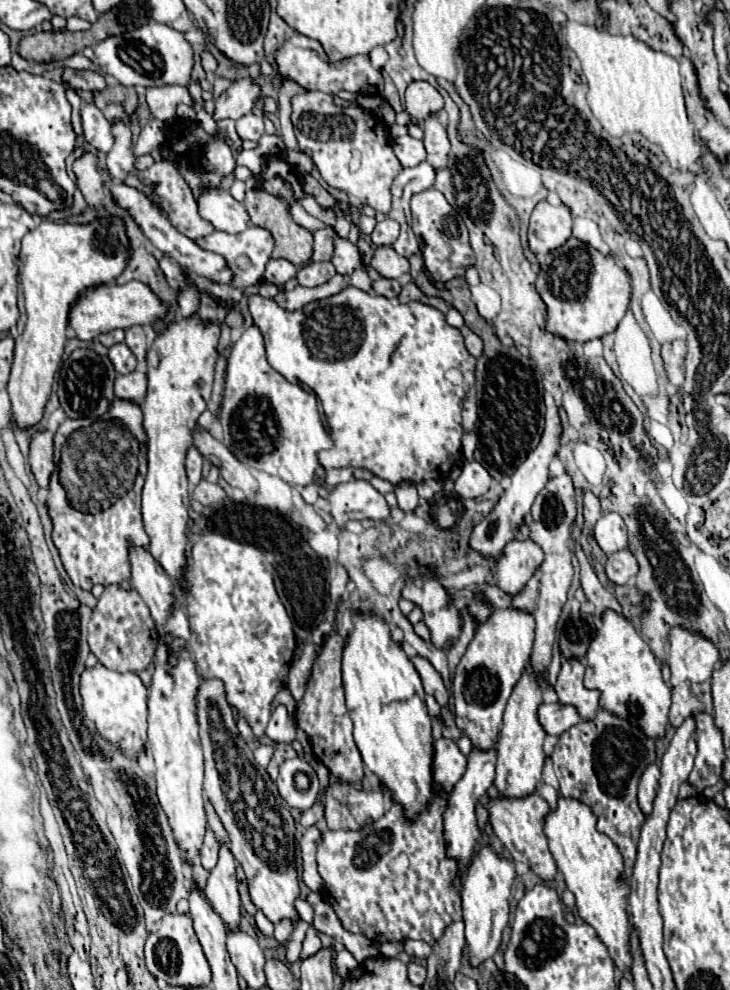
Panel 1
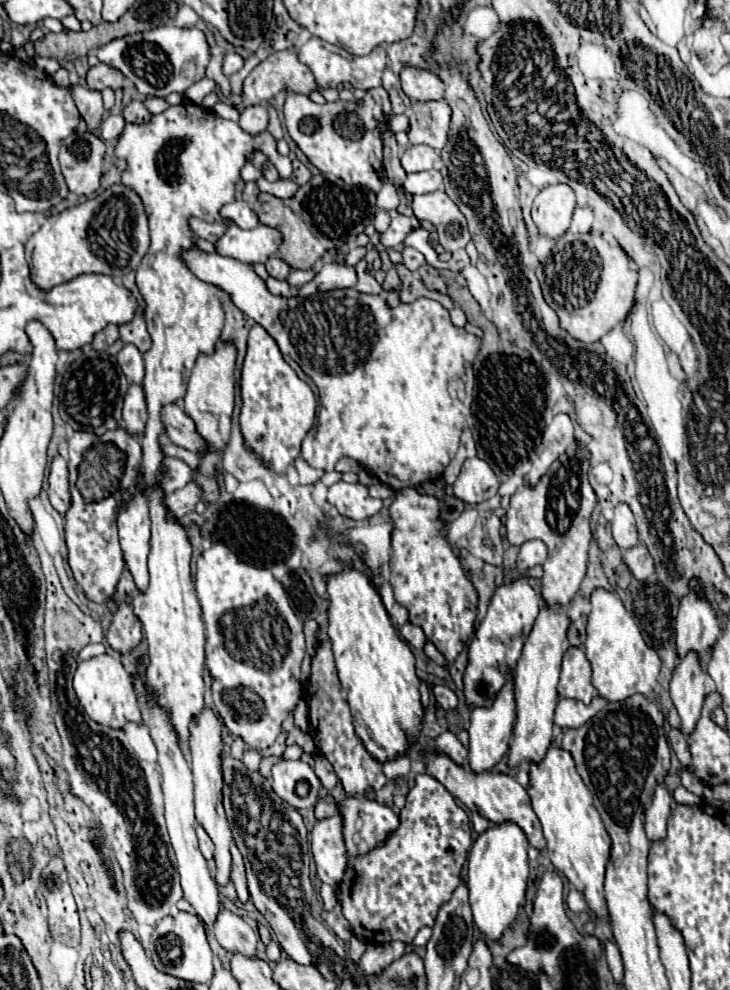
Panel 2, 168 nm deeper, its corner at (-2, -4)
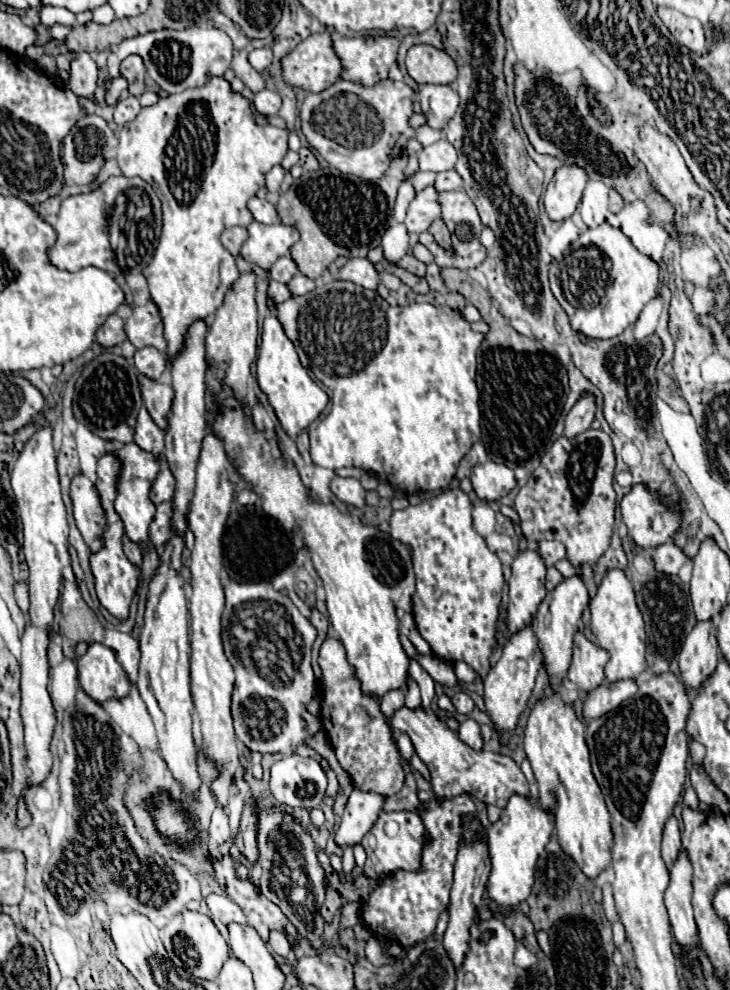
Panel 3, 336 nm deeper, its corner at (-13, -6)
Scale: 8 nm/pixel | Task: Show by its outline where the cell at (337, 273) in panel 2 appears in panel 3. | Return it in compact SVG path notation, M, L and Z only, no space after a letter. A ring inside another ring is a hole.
M350 259L340 271L336 271L334 277L352 281L366 289L376 289L380 285L380 275L368 259Z

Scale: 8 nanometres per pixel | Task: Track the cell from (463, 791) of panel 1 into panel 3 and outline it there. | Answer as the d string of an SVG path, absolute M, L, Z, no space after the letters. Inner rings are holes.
M528 625L516 631L516 635L508 637L508 641L502 647L502 657L498 659L498 663L490 669L490 673L484 679L484 703L490 713L490 719L494 721L496 729L502 733L504 741L514 731L518 717L526 707L526 701L534 689L534 679L540 667L542 667L540 645L538 645L532 625Z

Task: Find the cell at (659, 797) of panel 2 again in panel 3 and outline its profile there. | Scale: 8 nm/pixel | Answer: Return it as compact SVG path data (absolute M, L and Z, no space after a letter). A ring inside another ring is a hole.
M670 817L666 827L664 827L664 837L662 837L662 859L664 863L670 867L680 851L682 843L680 843L680 827L676 817Z

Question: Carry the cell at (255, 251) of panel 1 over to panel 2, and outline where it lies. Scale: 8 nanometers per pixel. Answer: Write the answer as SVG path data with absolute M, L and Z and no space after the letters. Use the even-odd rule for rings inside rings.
M229 225L225 235L215 243L219 255L233 257L241 263L265 263L271 253L281 245L281 233L267 225L259 225L255 229L243 231L237 225Z

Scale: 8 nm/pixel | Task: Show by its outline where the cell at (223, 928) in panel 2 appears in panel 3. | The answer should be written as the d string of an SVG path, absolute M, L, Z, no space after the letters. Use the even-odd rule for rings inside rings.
M210 893L210 895L204 897L204 901L206 901L206 905L208 905L212 917L224 921L226 925L228 925L230 921L236 921L236 923L242 923L242 925L246 923L246 917L244 917L244 913L240 911L240 907L236 907L236 903L232 903L232 899L228 899L226 895Z

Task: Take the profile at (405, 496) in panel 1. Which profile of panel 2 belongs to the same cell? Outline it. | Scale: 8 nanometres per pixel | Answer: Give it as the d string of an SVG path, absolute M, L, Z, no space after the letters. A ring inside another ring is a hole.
M401 489L395 493L395 501L389 507L391 521L395 525L393 531L393 557L391 557L391 583L395 585L395 601L401 603L409 611L409 621L413 625L419 625L425 631L425 637L435 643L439 653L453 663L455 657L463 651L465 641L473 633L473 623L477 615L477 593L469 581L469 577L463 571L461 559L455 555L455 551L449 547L449 543L443 537L437 537L437 529L443 527L439 521L439 509L441 503L435 497L421 495L417 489Z

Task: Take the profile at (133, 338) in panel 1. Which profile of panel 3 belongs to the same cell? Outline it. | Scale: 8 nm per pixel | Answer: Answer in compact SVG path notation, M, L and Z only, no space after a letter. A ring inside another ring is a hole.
M148 301L146 305L134 307L130 319L124 325L124 331L130 343L138 349L156 347L158 351L166 351L168 347L164 339L164 323L160 319L160 311L152 301Z

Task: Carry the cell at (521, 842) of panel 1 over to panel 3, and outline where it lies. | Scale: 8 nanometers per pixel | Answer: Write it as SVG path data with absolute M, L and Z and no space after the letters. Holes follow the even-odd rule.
M402 705L392 715L392 727L410 737L416 755L430 769L434 799L454 799L460 793L468 793L478 797L486 805L496 805L504 809L512 793L530 793L528 781L512 757L488 749L472 751L466 743L458 739L456 731L452 731L446 721L442 721L434 711L428 711L424 707L408 709L406 705Z

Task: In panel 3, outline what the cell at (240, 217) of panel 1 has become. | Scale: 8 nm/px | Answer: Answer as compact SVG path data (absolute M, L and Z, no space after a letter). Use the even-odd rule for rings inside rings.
M252 197L248 201L248 209L252 211L254 219L264 223L264 225L270 225L270 223L278 223L278 213L276 213L276 205L270 205L270 201L266 199L258 199L258 197Z

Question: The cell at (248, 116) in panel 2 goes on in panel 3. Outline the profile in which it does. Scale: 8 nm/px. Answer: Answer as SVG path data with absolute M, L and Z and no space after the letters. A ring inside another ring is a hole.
M262 89L262 91L258 91L256 97L254 97L254 107L256 107L256 111L262 113L262 115L266 115L266 117L278 115L280 105L282 105L282 99L280 99L280 95L278 95L276 91L272 91L272 89Z

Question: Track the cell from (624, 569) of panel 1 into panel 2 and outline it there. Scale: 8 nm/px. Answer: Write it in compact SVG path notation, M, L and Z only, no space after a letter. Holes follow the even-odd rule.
M635 545L633 549L627 549L623 551L623 563L629 567L631 575L639 581L645 581L647 577L651 577L655 573L655 567L653 567L653 559L647 551L645 545Z

